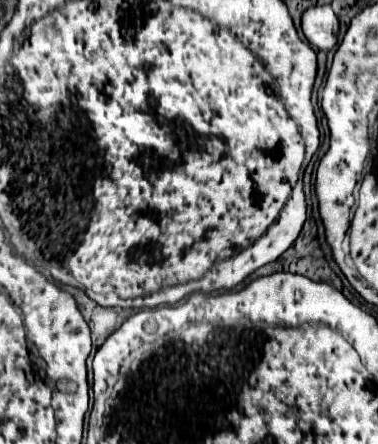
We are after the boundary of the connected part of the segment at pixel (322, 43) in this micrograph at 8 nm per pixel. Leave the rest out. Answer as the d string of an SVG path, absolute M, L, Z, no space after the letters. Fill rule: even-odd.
M315 6L303 14L303 34L311 46L331 50L337 44L339 20L331 6Z

